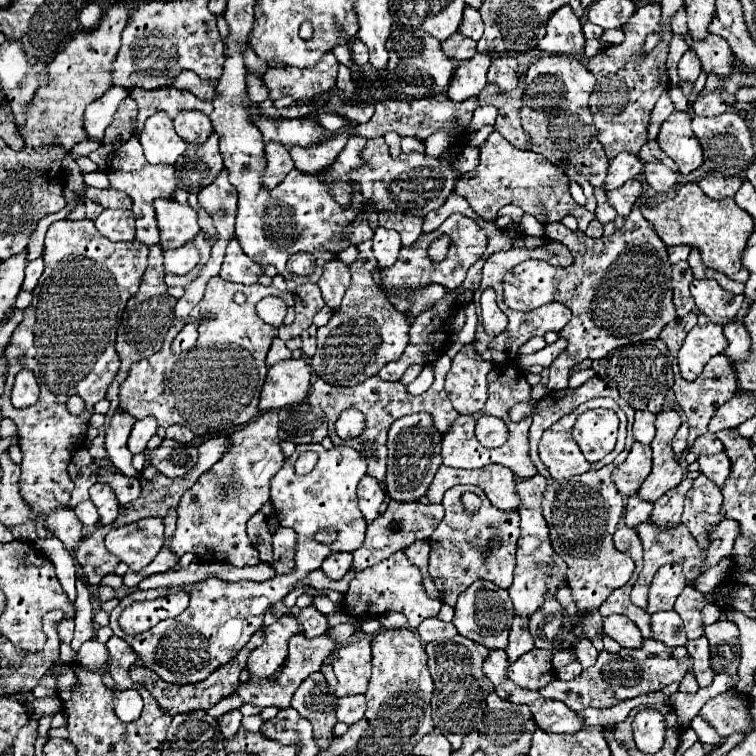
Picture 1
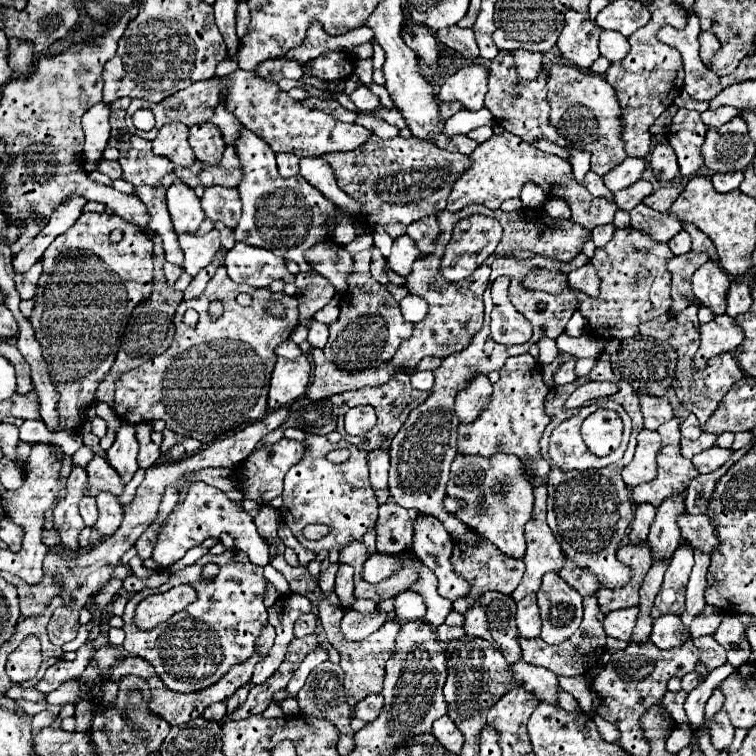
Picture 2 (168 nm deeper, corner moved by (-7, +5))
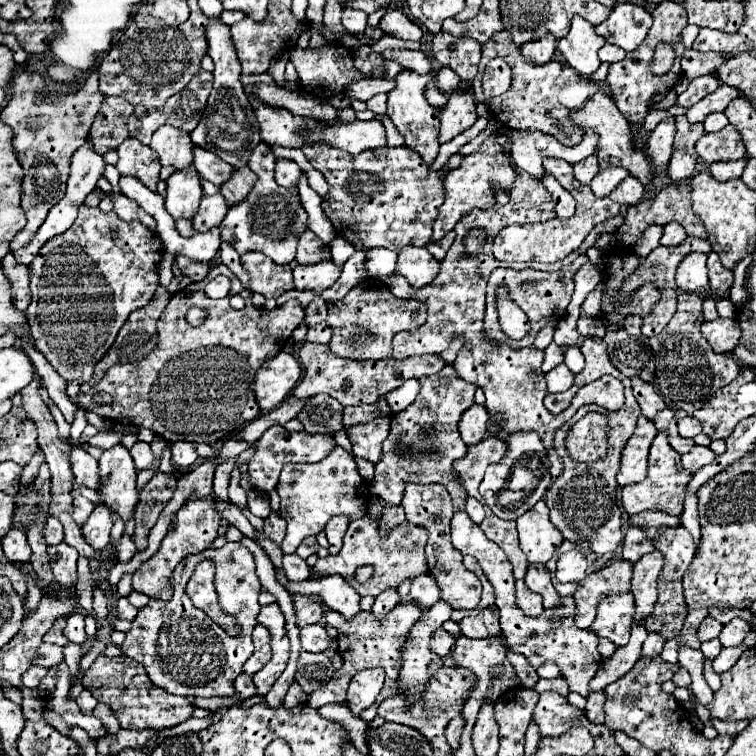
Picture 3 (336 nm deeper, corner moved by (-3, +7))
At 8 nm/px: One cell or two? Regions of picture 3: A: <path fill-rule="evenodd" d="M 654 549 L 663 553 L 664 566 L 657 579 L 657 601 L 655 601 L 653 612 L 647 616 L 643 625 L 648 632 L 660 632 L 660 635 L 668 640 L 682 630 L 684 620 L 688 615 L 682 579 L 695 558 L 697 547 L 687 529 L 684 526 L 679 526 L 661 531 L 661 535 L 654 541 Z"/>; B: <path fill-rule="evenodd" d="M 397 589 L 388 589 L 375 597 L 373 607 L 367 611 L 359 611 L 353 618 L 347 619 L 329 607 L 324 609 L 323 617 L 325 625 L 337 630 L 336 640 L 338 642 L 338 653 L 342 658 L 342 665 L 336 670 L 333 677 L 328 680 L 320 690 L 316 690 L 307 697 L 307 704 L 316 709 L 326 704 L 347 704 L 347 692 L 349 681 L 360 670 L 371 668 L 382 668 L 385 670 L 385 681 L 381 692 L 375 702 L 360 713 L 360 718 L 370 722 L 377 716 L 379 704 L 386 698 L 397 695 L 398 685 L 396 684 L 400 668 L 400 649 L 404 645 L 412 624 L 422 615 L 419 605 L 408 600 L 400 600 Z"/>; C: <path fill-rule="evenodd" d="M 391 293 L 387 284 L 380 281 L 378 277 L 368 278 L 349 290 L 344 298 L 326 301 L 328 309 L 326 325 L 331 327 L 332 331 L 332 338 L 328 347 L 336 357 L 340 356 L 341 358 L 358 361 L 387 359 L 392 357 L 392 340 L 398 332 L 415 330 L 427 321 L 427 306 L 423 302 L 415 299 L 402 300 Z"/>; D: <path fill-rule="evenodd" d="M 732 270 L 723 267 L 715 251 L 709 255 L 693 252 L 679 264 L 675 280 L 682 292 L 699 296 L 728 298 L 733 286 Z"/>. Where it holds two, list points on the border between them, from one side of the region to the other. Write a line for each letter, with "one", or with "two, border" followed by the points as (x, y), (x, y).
A: one
B: two, border (401, 600), (383, 619), (377, 619), (368, 612)
C: one
D: two, border (708, 255), (705, 265), (711, 294)

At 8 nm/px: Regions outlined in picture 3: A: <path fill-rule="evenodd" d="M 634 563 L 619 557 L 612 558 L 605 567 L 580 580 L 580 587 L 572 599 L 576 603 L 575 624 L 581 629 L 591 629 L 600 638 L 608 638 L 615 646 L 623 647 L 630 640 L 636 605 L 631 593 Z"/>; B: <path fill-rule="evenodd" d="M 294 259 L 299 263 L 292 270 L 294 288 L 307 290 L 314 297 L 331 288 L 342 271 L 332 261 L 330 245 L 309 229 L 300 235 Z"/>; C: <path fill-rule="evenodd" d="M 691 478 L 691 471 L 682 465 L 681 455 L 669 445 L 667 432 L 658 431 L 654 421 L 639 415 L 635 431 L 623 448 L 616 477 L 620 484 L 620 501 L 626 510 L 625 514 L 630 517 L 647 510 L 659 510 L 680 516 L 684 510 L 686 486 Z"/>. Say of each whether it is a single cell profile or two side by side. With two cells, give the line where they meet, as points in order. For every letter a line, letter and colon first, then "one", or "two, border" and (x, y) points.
A: two, border (630, 593), (627, 591), (607, 595), (597, 605), (596, 615), (590, 624), (590, 628)
B: two, border (331, 260), (327, 259), (319, 263), (299, 265)
C: two, border (658, 431), (650, 443), (646, 475), (641, 481), (628, 483), (620, 488)

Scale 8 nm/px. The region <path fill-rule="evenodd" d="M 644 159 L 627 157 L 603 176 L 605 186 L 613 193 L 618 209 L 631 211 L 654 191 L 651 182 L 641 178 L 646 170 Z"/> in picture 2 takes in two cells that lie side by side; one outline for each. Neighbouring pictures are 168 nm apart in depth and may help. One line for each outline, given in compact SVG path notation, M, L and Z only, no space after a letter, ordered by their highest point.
M627 157L621 164L614 166L603 176L605 186L615 193L627 186L631 186L634 182L641 180L643 171L646 170L646 162L644 159Z
M641 179L631 184L631 186L627 186L623 190L613 193L613 201L616 202L618 209L630 212L635 206L643 203L643 199L649 196L652 191L654 189L651 182Z

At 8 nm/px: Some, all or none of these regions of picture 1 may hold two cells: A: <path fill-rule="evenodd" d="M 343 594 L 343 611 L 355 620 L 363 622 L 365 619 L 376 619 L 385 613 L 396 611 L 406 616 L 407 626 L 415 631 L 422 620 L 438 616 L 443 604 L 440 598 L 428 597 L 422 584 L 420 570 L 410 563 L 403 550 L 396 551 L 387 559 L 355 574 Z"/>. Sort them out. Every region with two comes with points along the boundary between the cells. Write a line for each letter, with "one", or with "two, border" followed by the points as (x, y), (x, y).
A: one

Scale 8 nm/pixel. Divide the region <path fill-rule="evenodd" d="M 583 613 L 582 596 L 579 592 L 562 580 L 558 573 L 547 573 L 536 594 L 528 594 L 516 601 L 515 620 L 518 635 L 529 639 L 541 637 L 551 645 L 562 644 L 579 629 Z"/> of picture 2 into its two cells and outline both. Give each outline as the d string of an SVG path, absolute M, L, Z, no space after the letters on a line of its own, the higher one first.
M547 573L536 592L542 628L540 637L551 645L562 644L581 625L582 596L558 573Z
M528 594L527 597L516 601L515 620L518 635L529 639L540 637L542 621L536 594Z

